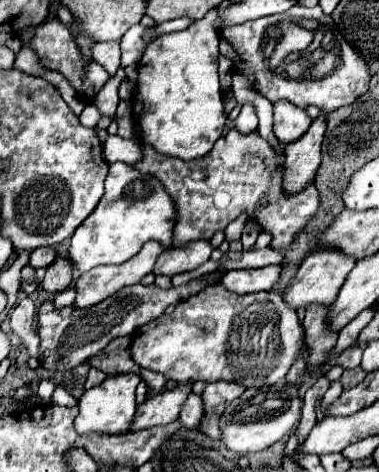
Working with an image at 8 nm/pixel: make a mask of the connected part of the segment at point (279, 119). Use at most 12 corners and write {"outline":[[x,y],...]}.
{"outline":[[274,103],[274,135],[292,143],[312,119],[294,103]]}

